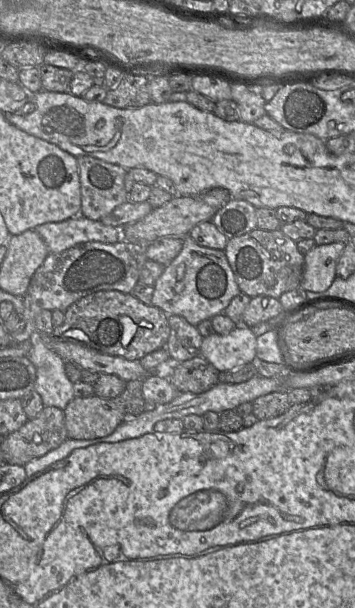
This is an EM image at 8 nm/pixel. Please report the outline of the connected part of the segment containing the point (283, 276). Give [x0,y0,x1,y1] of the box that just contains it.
[223,228,304,299]

